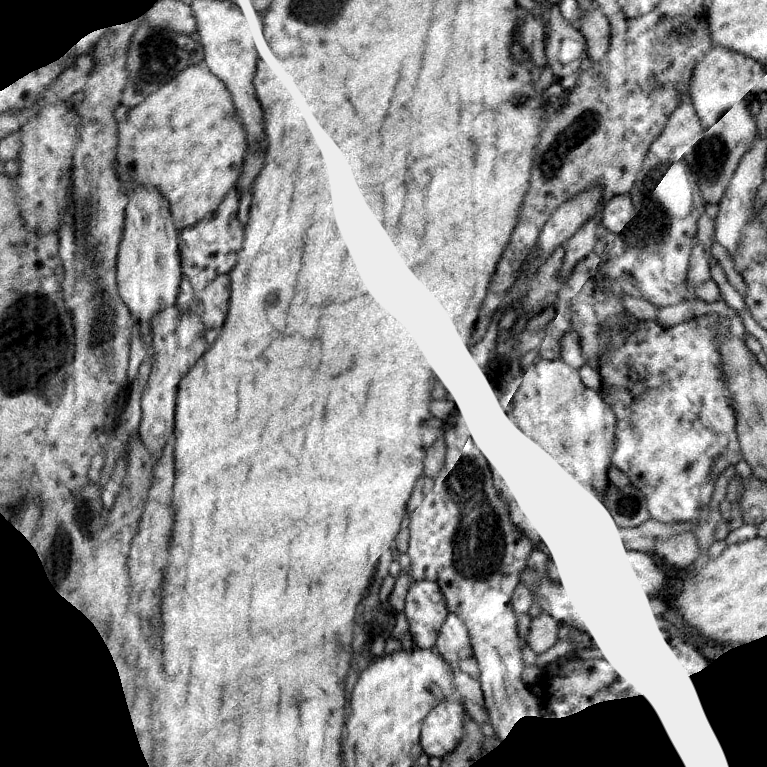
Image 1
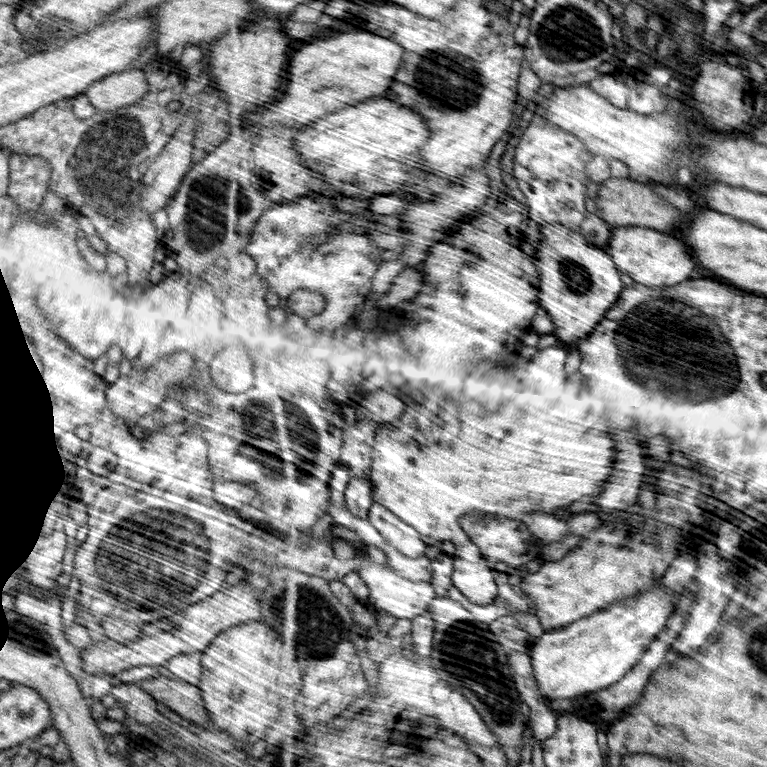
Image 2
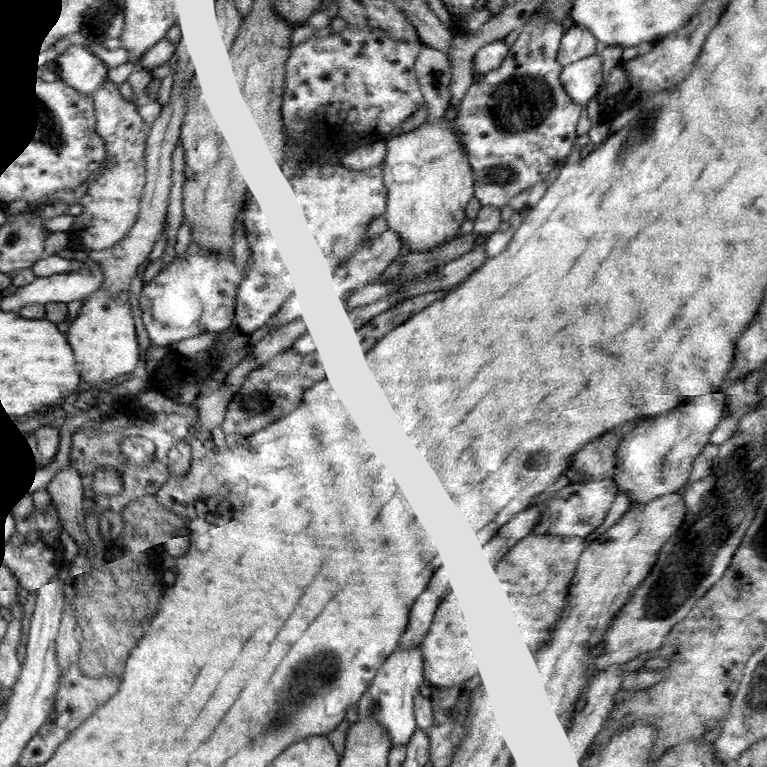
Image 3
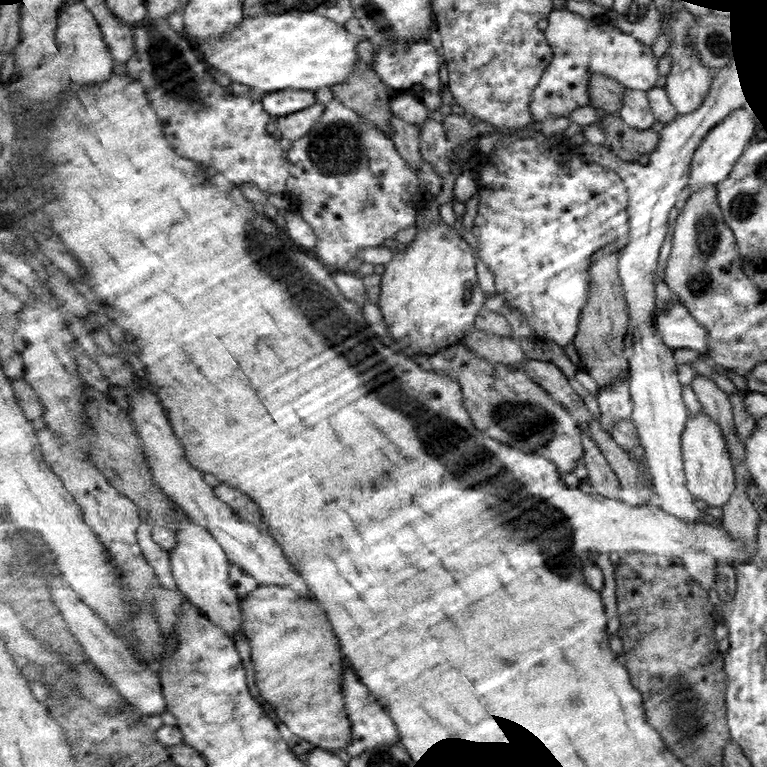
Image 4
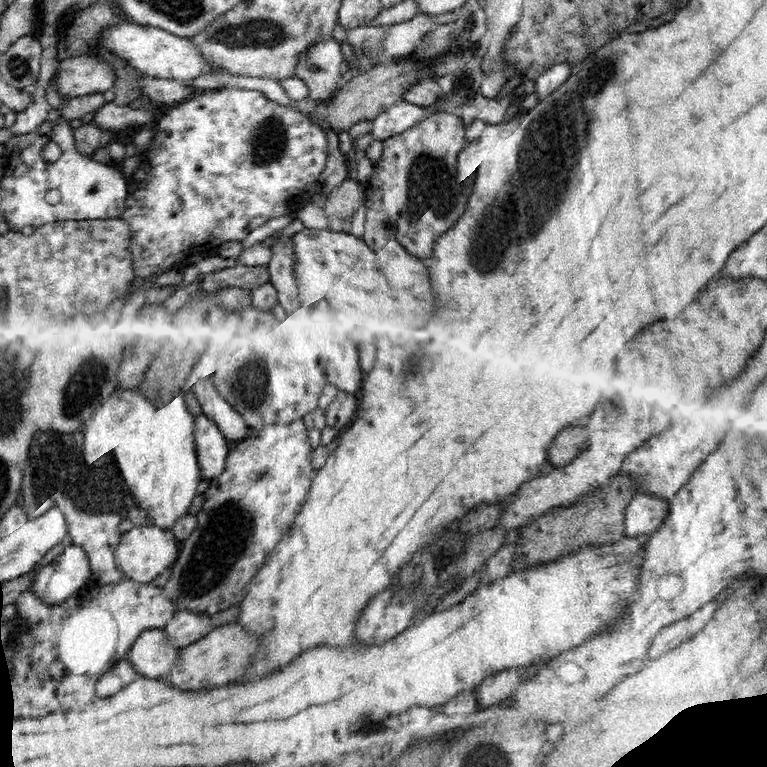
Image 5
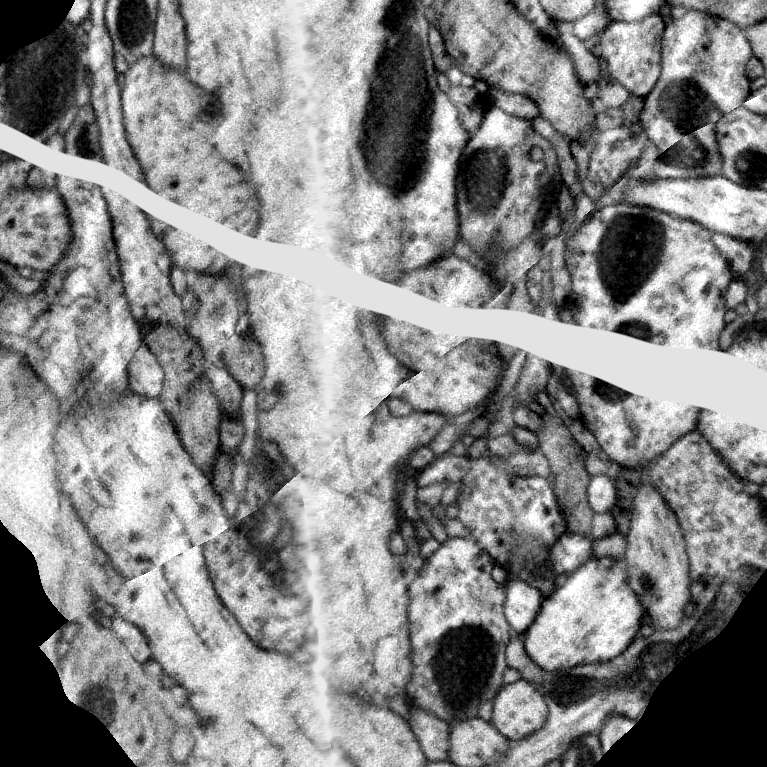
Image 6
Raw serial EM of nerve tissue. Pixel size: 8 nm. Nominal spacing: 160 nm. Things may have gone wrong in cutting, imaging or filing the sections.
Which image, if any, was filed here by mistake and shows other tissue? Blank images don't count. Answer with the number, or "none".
2

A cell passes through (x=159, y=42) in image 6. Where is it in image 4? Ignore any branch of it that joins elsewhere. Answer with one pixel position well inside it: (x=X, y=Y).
(x=373, y=727)

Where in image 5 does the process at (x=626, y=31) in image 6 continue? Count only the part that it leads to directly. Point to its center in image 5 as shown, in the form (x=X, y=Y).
(x=360, y=2)

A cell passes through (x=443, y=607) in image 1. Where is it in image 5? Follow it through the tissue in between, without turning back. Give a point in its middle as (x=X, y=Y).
(x=234, y=424)

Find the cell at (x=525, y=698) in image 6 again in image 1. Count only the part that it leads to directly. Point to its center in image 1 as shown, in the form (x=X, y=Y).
(x=443, y=728)

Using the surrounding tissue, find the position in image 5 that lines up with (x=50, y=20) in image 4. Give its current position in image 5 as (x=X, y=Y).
(x=160, y=712)

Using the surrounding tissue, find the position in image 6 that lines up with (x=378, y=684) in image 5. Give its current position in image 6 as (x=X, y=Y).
(x=232, y=692)

